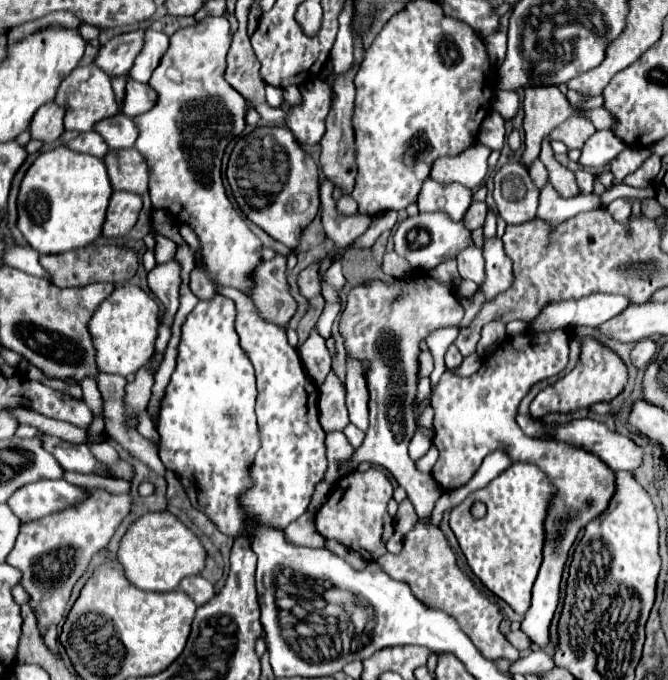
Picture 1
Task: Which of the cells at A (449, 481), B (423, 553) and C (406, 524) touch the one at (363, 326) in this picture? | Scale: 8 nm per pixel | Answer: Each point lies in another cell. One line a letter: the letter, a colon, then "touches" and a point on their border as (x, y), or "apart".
A: touches (438, 483)
B: touches (424, 522)
C: touches (414, 508)

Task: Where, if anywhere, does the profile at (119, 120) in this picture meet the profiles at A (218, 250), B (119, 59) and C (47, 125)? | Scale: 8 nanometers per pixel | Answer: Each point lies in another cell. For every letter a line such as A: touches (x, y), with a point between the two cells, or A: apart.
A: touches (138, 131)
B: apart
C: apart

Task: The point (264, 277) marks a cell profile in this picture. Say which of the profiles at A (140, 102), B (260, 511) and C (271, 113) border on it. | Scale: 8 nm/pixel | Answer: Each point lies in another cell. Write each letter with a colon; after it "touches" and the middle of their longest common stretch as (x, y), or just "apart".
A: apart
B: touches (262, 317)
C: apart

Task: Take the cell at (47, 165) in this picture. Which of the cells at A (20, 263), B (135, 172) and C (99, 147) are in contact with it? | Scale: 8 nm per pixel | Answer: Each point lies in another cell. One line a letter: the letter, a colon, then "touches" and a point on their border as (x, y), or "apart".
A: touches (34, 248)
B: touches (107, 174)
C: touches (83, 152)

